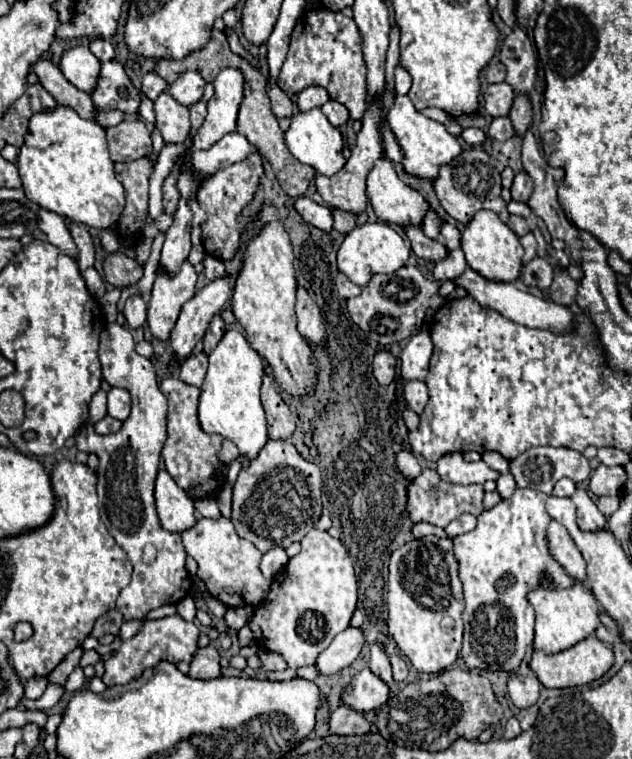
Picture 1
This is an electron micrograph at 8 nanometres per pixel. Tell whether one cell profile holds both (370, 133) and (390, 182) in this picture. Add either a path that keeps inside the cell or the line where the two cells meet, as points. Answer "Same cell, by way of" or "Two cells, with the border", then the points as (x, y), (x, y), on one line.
Two cells, with the border (367, 200), (366, 177), (368, 176), (368, 173), (373, 169), (373, 164), (376, 164), (376, 161), (383, 156)

